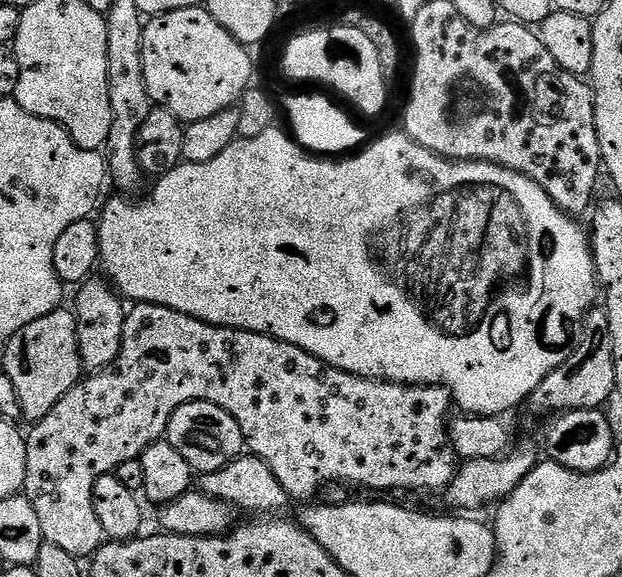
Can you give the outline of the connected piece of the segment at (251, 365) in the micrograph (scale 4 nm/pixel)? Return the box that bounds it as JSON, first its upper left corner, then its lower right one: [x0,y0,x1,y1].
[24,303,460,557]

